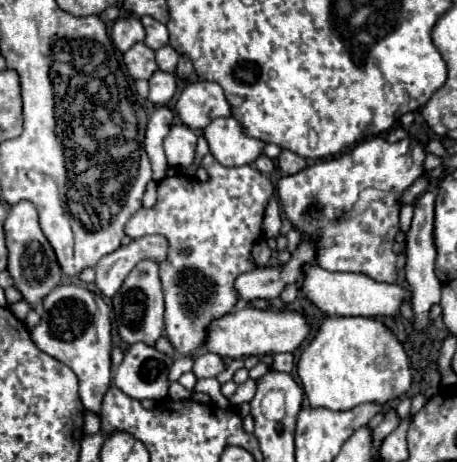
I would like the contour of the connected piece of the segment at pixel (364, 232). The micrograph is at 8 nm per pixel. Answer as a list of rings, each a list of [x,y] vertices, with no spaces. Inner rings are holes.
[[[375,136],[337,158],[315,162],[293,176],[283,176],[279,180],[279,198],[287,218],[303,236],[321,230],[321,242],[325,242],[325,250],[317,258],[321,268],[365,274],[377,282],[395,284],[397,256],[391,248],[399,232],[399,198],[423,174],[423,160],[425,144],[417,136],[407,136],[395,144]],[[365,190],[377,190],[379,198],[361,202],[359,198]],[[309,210],[321,210],[321,214],[309,214]]]

